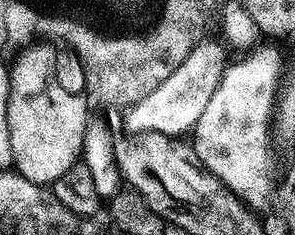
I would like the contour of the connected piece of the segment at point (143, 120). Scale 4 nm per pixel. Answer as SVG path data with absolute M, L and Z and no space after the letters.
M221 40L198 42L197 47L187 56L187 60L183 60L183 64L179 64L179 68L175 68L175 72L171 72L171 76L167 76L167 80L159 84L155 92L144 96L143 100L131 106L124 107L122 114L125 115L122 116L121 122L126 126L125 130L129 134L159 132L175 138L188 135L199 116L203 116L203 108L207 108L215 88L219 88L219 80L227 65L225 47L226 43Z

